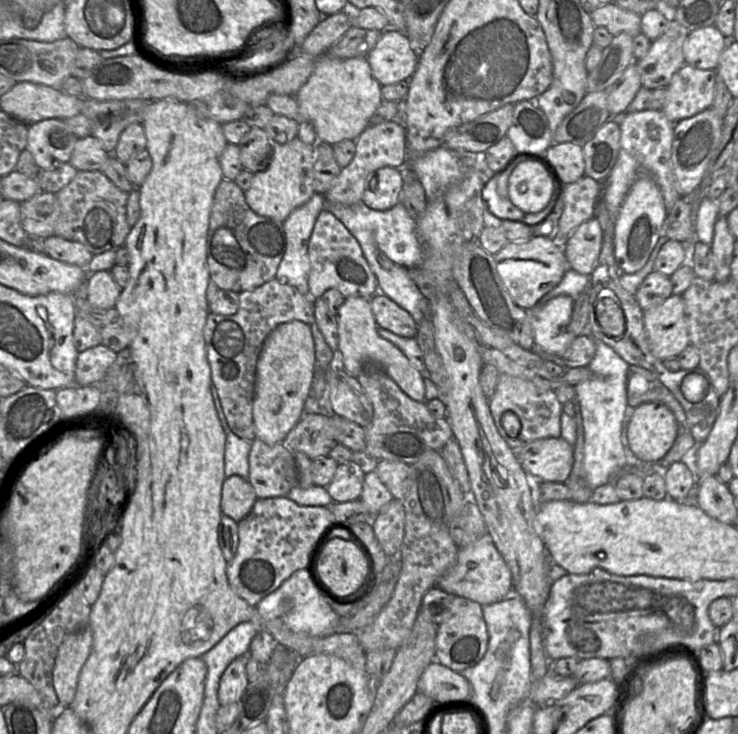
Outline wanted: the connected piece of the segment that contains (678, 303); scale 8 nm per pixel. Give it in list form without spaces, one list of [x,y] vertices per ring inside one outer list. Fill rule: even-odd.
[[[672,294],[643,313],[644,327],[652,354],[660,360],[677,358],[690,345],[682,295]]]

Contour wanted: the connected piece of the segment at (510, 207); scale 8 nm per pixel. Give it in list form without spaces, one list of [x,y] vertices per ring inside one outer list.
[[[494,176],[490,177],[482,189],[482,198],[486,206],[488,206],[489,211],[495,217],[501,220],[519,221],[530,226],[537,225],[551,213],[551,208],[555,201],[554,193],[552,193],[550,201],[543,210],[538,213],[525,213],[513,205],[509,200],[507,196],[507,185],[508,183],[503,186],[501,195],[497,193],[494,194],[495,202],[488,196],[489,190],[496,190],[496,178]]]

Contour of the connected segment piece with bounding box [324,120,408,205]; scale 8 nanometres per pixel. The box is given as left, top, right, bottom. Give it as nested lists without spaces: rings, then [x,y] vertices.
[[[400,120],[369,125],[355,140],[356,152],[350,164],[342,168],[335,184],[324,195],[329,202],[351,205],[362,201],[365,182],[369,175],[383,167],[402,169],[408,166],[406,129]]]

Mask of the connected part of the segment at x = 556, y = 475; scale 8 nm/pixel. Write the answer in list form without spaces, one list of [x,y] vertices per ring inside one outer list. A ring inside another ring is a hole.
[[[562,437],[542,438],[514,449],[532,480],[565,483],[574,464],[574,446]]]

